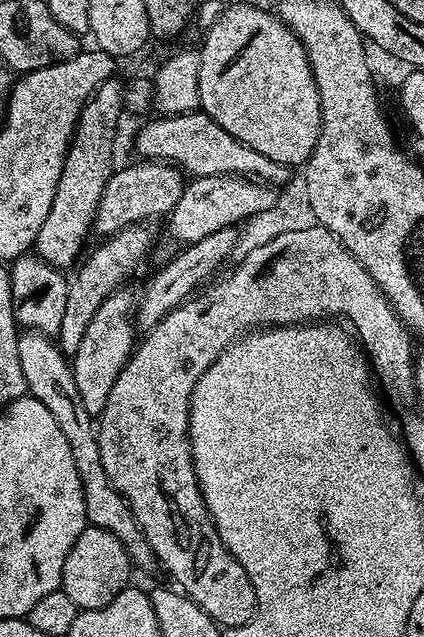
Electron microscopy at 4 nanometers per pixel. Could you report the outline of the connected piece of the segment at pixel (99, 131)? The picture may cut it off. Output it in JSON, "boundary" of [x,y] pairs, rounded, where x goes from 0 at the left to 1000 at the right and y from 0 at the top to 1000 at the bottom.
{"boundary":[[[288,127],[243,129],[198,159],[205,162],[193,162],[167,228],[149,248],[144,283],[134,283],[134,301],[125,301],[125,322],[116,327],[116,339],[106,339],[106,352],[97,352],[87,364],[78,388],[92,410],[116,418],[175,419],[198,397],[205,366],[217,366],[243,297],[267,272],[262,253],[271,248],[271,203],[281,198],[281,184],[295,179],[290,140]]]}

